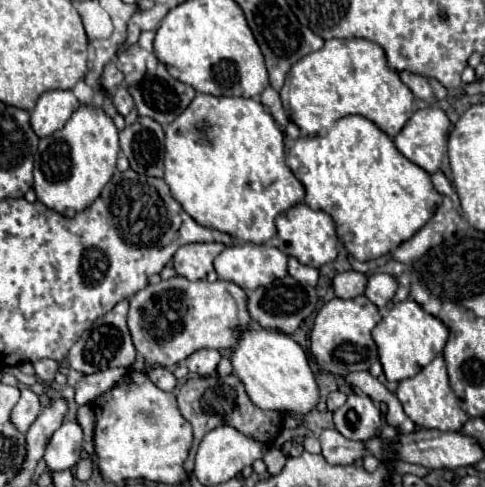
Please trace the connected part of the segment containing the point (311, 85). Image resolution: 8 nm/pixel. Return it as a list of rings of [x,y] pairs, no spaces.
[[[332,38],[320,50],[306,54],[286,74],[280,98],[288,118],[300,128],[302,136],[324,136],[336,120],[358,114],[394,138],[414,114],[414,94],[402,84],[398,72],[388,68],[384,50],[360,38]]]

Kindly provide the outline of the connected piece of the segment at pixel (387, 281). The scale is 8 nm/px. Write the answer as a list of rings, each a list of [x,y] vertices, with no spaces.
[[[372,274],[372,276],[368,278],[364,296],[366,296],[372,304],[376,304],[378,308],[382,308],[382,306],[386,306],[386,302],[392,300],[396,288],[398,288],[398,282],[396,282],[390,274]]]

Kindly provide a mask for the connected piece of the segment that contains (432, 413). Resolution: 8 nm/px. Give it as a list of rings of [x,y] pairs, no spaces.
[[[434,358],[426,368],[422,368],[414,378],[406,378],[398,382],[396,396],[406,412],[406,416],[420,428],[436,428],[436,430],[460,430],[468,416],[460,408],[460,400],[454,396],[454,390],[448,384],[444,358]]]

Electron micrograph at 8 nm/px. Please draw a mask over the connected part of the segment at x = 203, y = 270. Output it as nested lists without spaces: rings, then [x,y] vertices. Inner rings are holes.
[[[200,242],[184,244],[174,254],[174,270],[188,280],[202,280],[212,270],[214,258],[224,250],[224,244]]]

